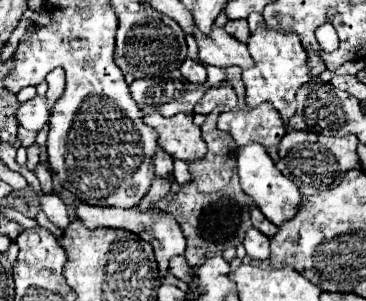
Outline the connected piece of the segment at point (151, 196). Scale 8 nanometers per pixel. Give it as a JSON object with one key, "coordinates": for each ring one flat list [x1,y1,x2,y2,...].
{"coordinates":[[154,178,150,192,144,196,144,200,142,200,136,208,138,208,138,210,150,210,150,208,154,208,154,206,156,206,156,202,158,202,158,200,162,200,168,192,170,192,170,180]]}

